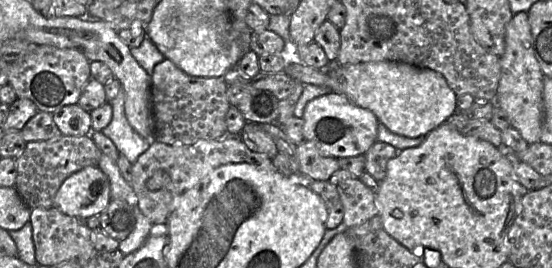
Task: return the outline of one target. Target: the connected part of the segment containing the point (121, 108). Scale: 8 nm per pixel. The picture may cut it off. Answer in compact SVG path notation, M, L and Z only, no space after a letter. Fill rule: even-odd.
M121 87L117 97L109 102L113 110L112 119L109 125L102 130L102 133L111 139L117 149L133 164L150 147L152 142L138 135L129 124L125 115L125 99L125 92Z

